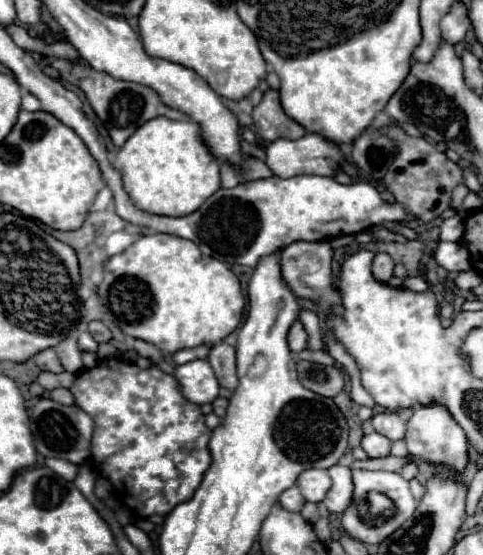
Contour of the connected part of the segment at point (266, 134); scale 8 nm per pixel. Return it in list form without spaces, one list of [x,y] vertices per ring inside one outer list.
[[[267,89],[263,93],[261,103],[253,109],[253,121],[259,137],[267,143],[275,141],[277,137],[299,139],[305,135],[305,129],[283,113],[279,103],[279,93],[273,89]]]

